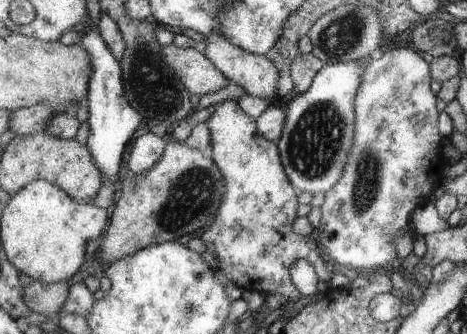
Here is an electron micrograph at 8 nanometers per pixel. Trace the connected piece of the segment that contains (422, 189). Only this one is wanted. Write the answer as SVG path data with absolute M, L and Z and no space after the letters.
M393 49L382 55L378 54L371 58L371 61L365 67L365 74L363 81L361 81L360 91L357 93L356 100L356 135L353 141L353 149L351 155L347 159L345 165L345 173L343 177L335 183L335 187L331 189L324 199L324 203L320 207L322 211L322 219L317 231L319 233L319 243L324 248L325 253L329 255L330 259L335 261L339 267L347 267L352 269L354 274L367 274L370 276L372 273L390 271L393 265L397 263L399 258L399 251L397 251L397 237L405 235L405 233L412 233L411 229L411 213L417 207L423 207L433 195L438 193L443 183L447 181L450 169L449 161L444 153L444 137L439 133L439 109L437 109L438 95L431 91L432 69L430 63L423 59L421 53L413 51L413 49Z

